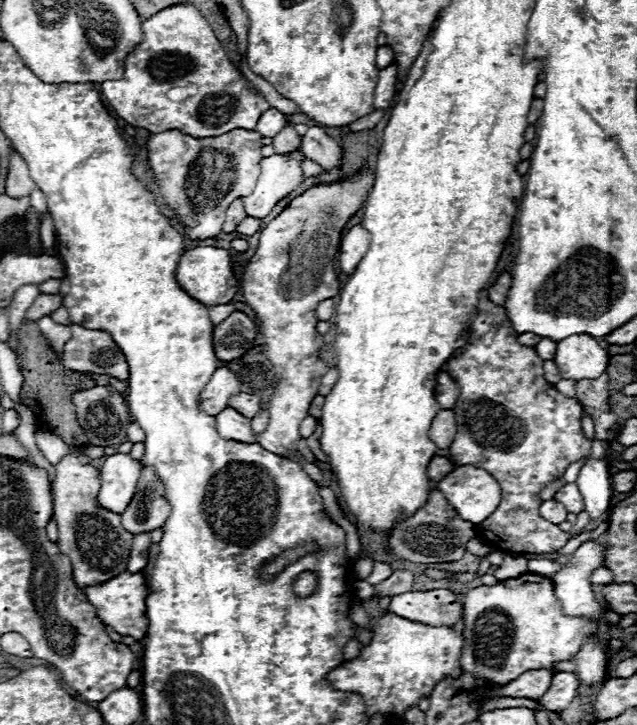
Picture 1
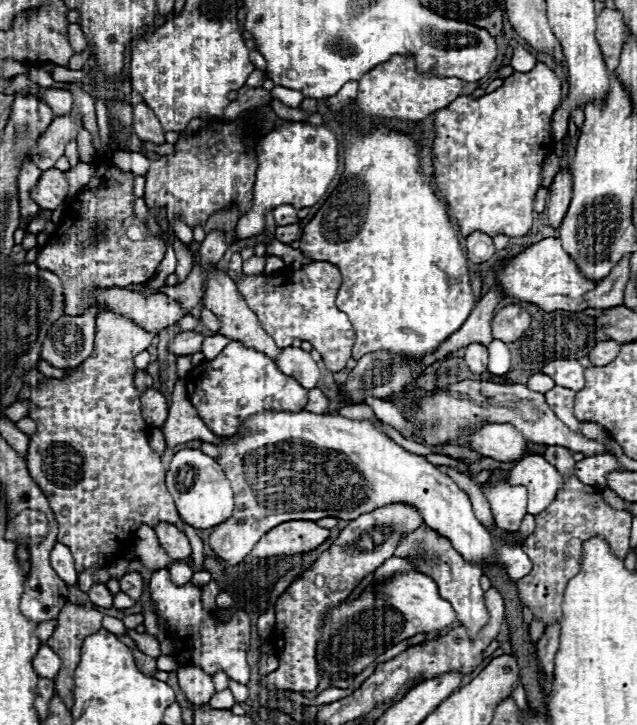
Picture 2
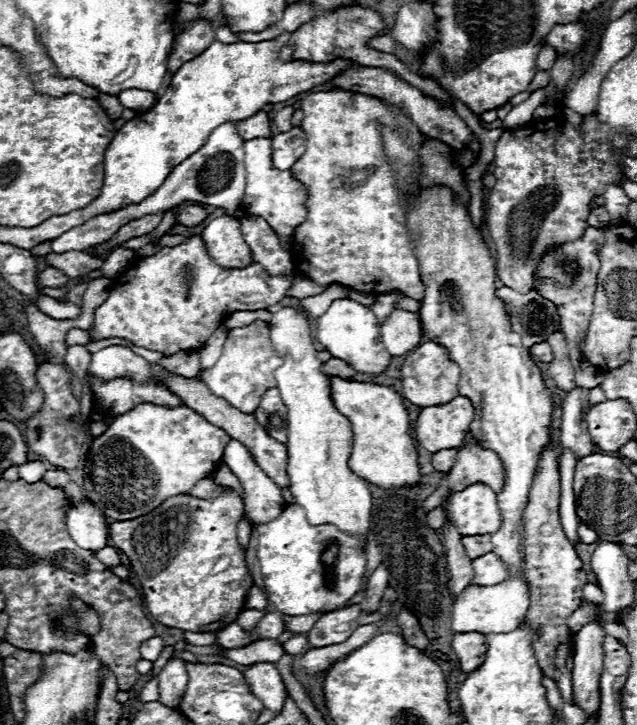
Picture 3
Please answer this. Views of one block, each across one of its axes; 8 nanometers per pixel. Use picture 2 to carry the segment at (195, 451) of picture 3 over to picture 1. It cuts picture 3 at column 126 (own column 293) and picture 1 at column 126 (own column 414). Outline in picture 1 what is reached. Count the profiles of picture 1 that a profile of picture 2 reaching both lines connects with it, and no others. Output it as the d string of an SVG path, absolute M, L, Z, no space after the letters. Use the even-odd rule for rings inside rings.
M130 454L108 456L100 468L100 506L114 514L122 514L136 492L140 470L140 462L132 460Z

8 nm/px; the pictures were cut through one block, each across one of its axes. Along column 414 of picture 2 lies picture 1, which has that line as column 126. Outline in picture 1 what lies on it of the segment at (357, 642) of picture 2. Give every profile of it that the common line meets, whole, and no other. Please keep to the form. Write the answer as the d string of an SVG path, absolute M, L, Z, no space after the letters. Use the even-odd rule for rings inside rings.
M122 572L120 576L104 582L102 586L94 586L94 588L86 588L86 598L88 602L96 608L98 618L112 626L118 634L124 636L132 636L136 640L142 640L148 632L148 608L146 608L146 598L150 594L150 586L144 578L142 572L138 574L130 574L130 572Z

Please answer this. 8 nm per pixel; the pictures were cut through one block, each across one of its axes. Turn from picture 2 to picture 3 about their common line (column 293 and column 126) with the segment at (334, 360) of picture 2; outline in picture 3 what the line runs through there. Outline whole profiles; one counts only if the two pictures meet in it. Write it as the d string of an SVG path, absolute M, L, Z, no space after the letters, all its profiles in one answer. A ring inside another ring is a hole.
M190 236L186 244L162 248L158 254L140 258L126 272L122 272L114 281L108 298L94 310L94 324L88 336L92 342L122 338L126 342L132 342L134 346L162 352L166 356L172 356L180 350L196 350L204 346L208 336L220 326L220 322L228 314L236 310L264 310L282 300L296 276L298 272L290 276L272 276L258 262L252 262L246 268L222 268L212 262L204 240L200 236Z

